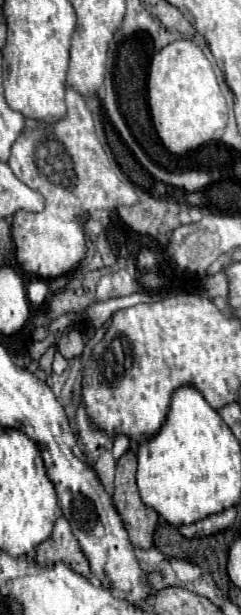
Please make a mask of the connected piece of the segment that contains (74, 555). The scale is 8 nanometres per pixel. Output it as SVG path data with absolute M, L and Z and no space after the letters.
M65 517L57 519L55 529L53 529L53 537L37 547L33 561L41 567L49 567L49 565L55 565L61 561L61 563L69 565L75 573L79 573L87 579L91 577L89 563L87 563L85 555L81 553L81 547L77 543L77 539L73 537Z

